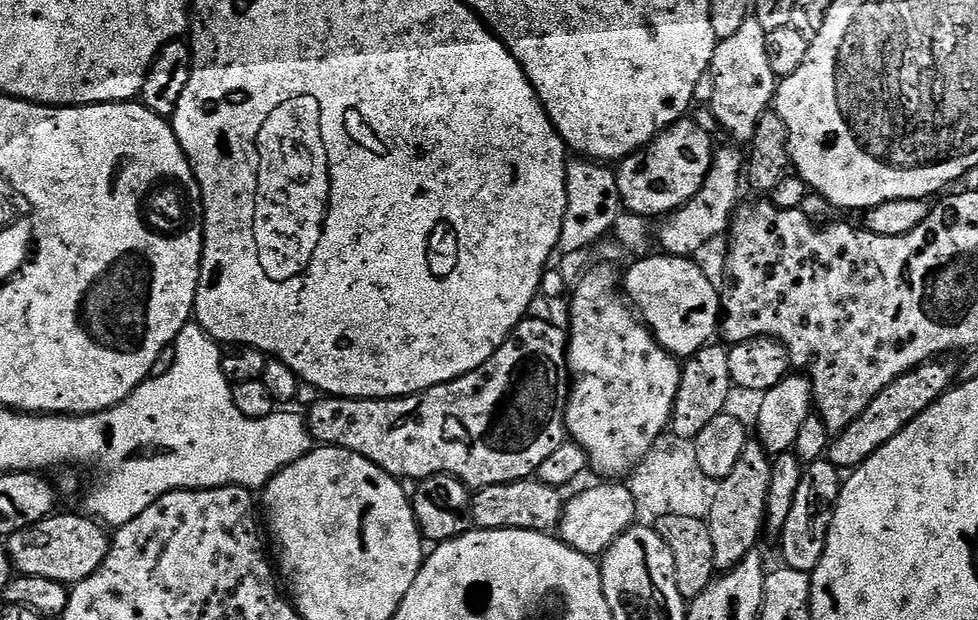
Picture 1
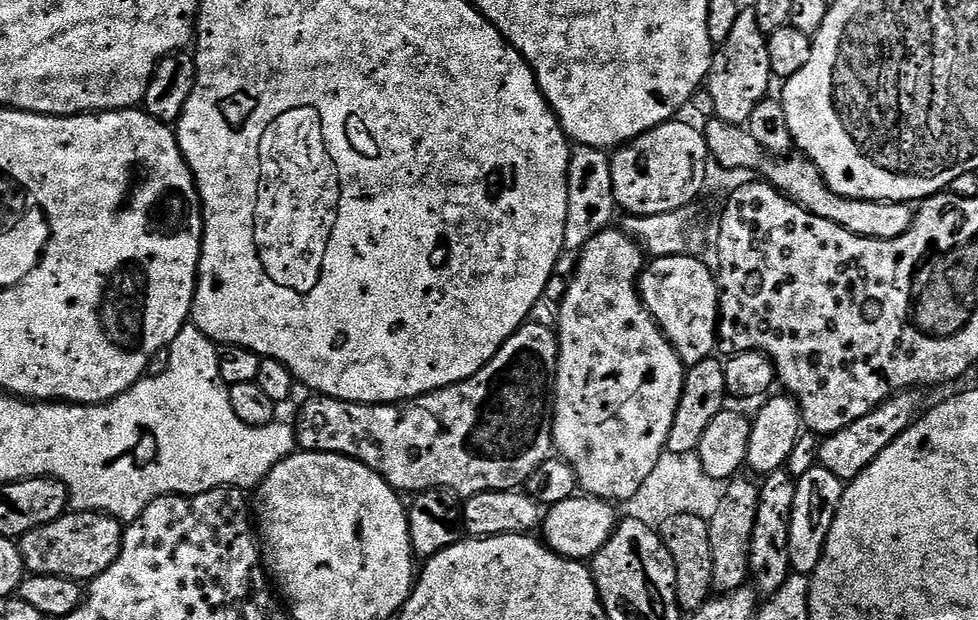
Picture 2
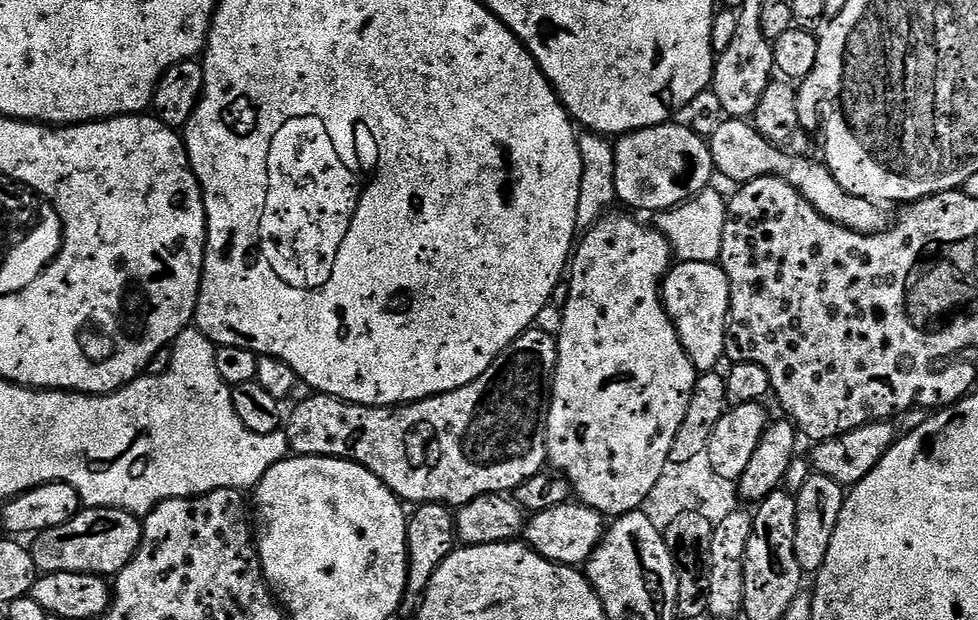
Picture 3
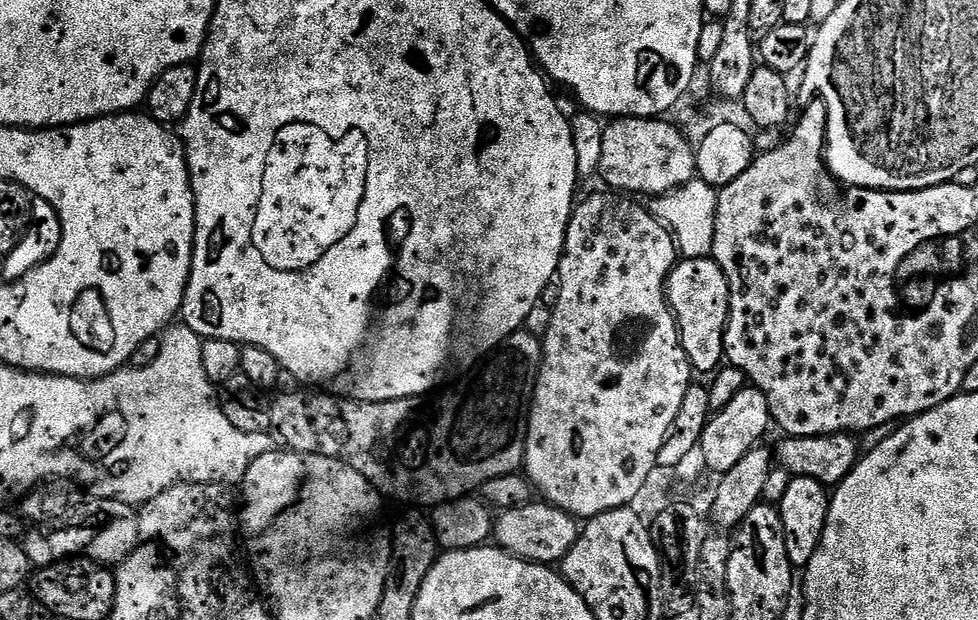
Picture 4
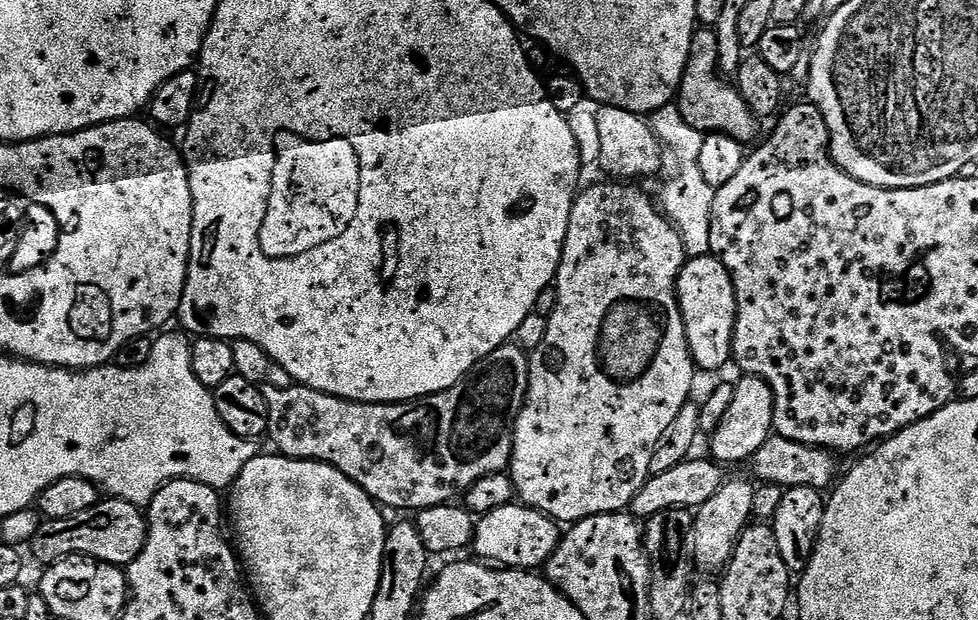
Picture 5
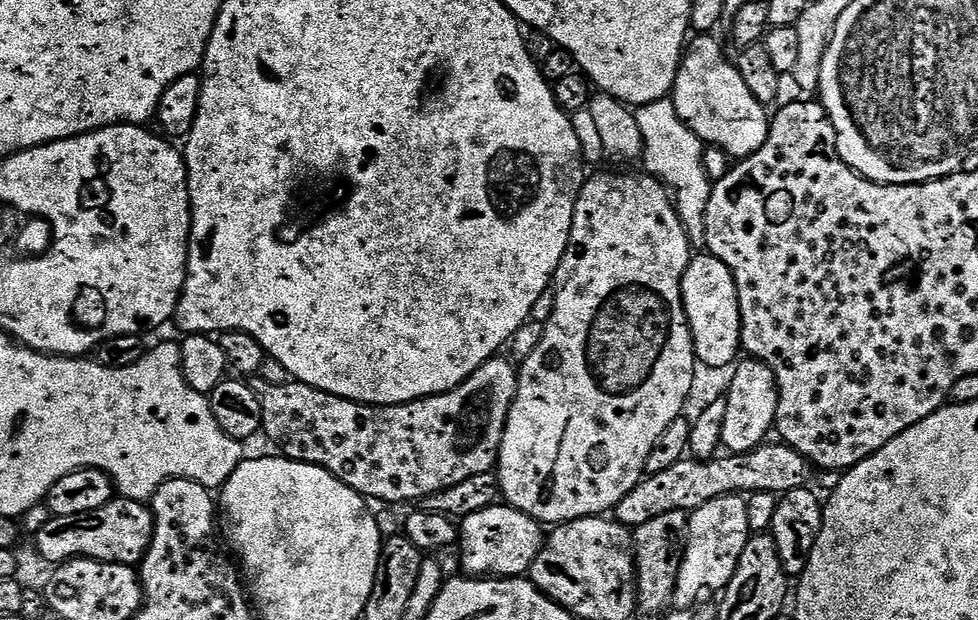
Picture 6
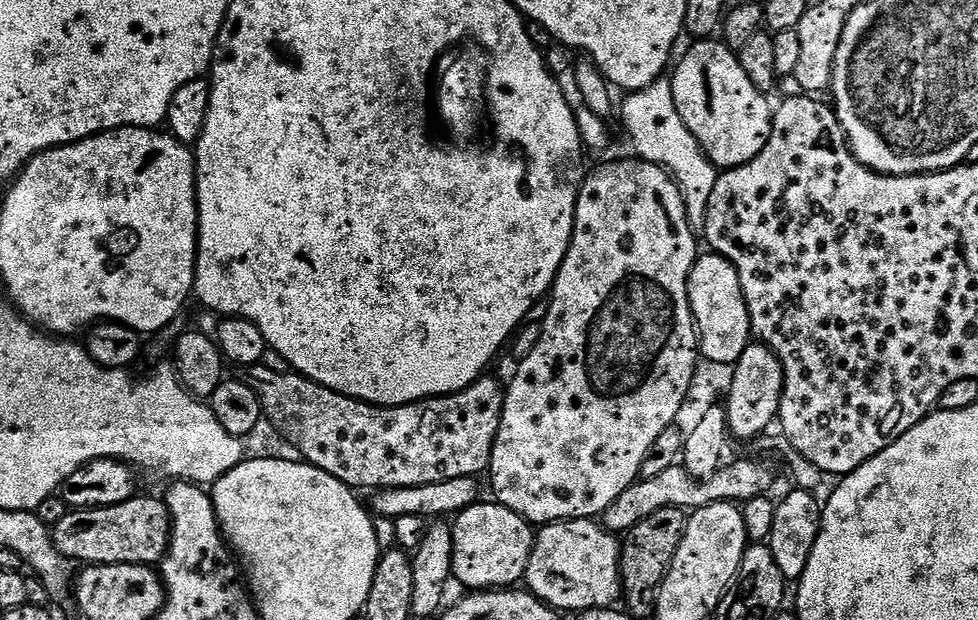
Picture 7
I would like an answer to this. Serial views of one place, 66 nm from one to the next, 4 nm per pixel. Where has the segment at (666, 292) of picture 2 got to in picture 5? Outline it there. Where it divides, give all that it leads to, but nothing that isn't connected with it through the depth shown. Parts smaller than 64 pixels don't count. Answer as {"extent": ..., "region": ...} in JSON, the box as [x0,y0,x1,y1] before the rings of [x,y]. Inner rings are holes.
{"extent":[677,255,737,372],"region":[[[715,255],[691,257],[677,280],[677,296],[687,327],[687,340],[697,367],[710,372],[732,360],[732,342],[737,318],[736,288],[732,274]]]}

